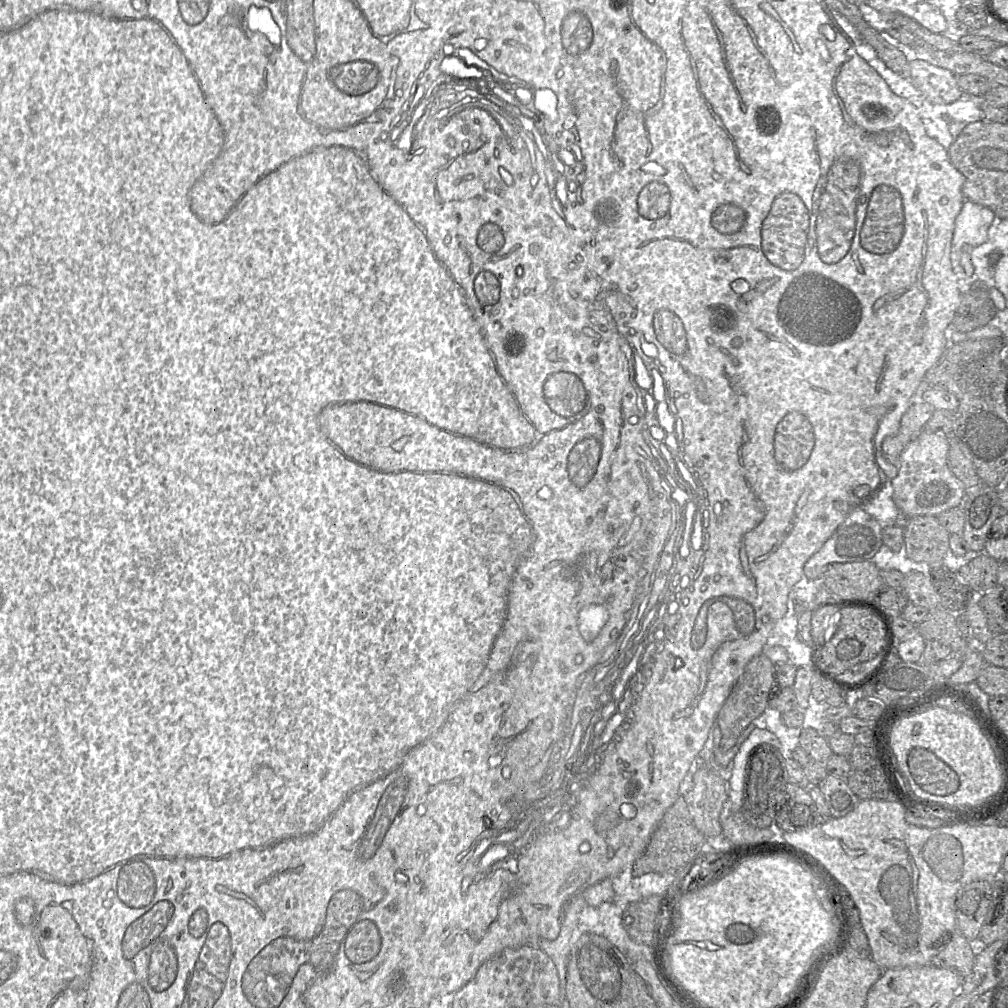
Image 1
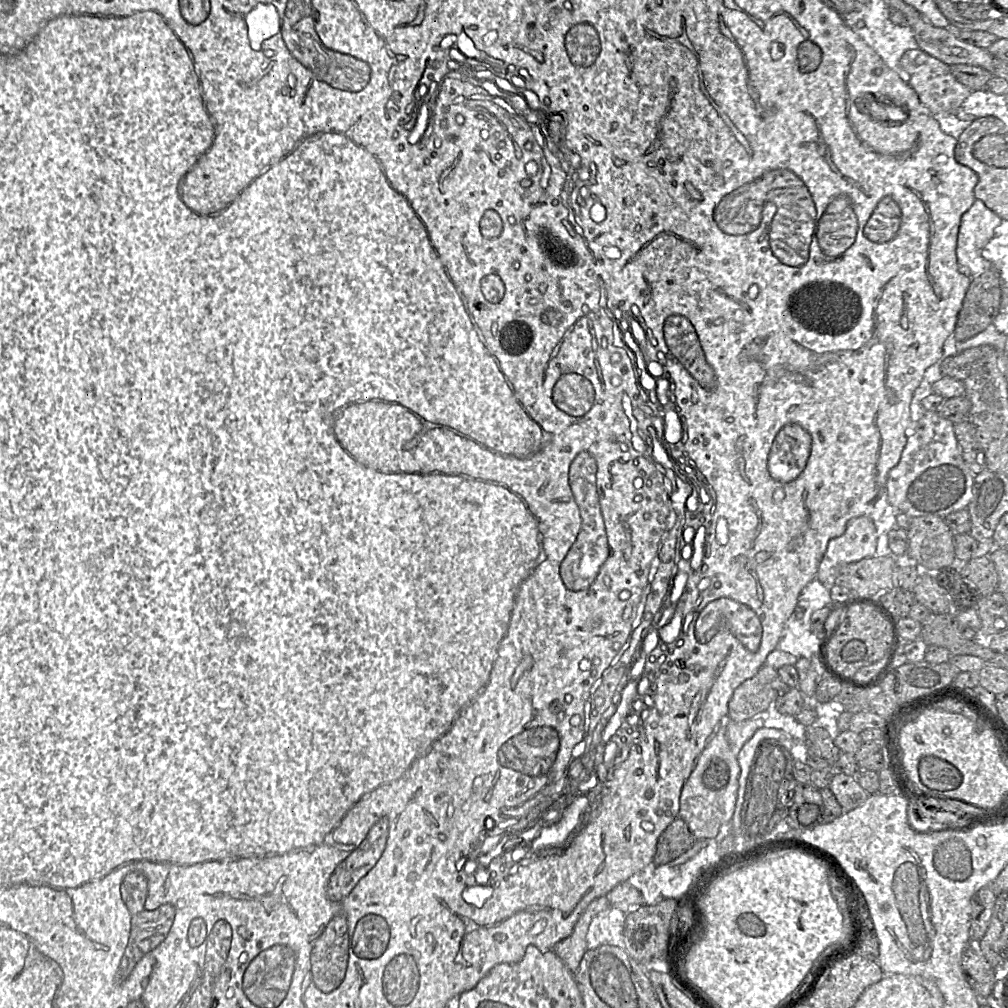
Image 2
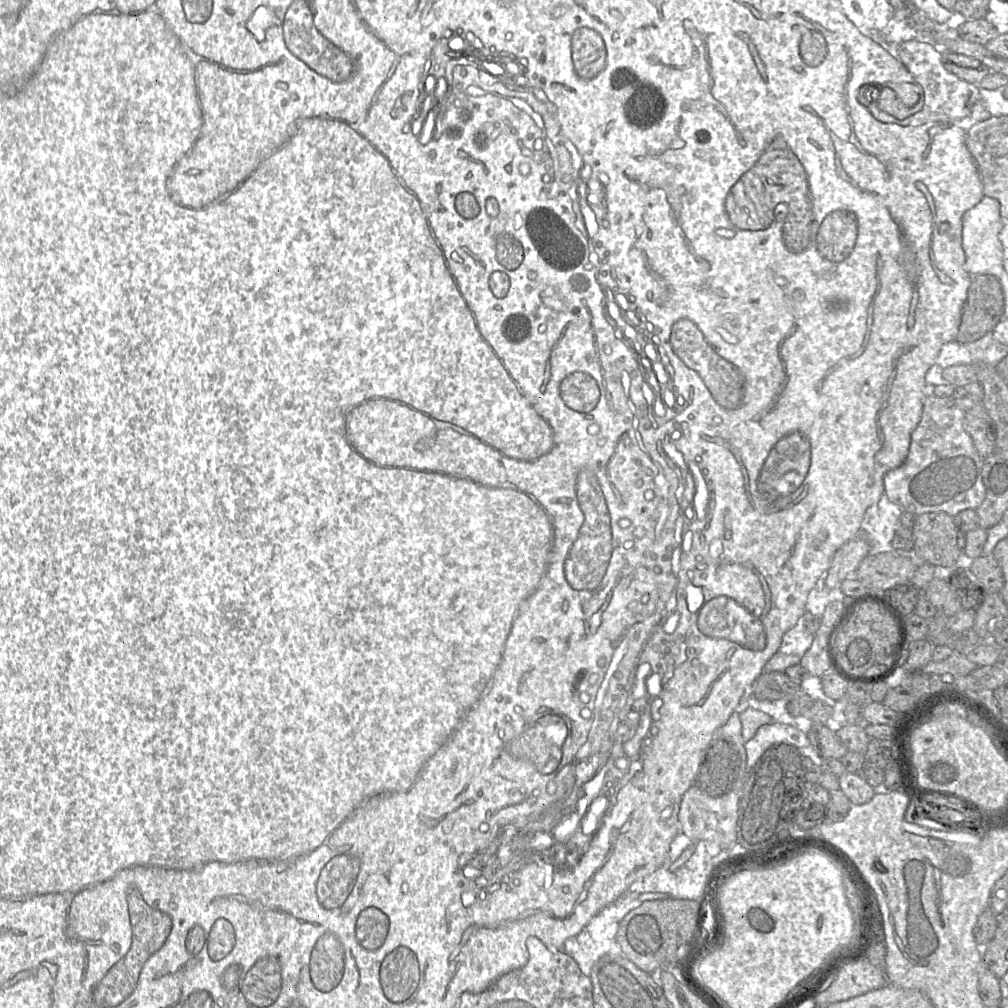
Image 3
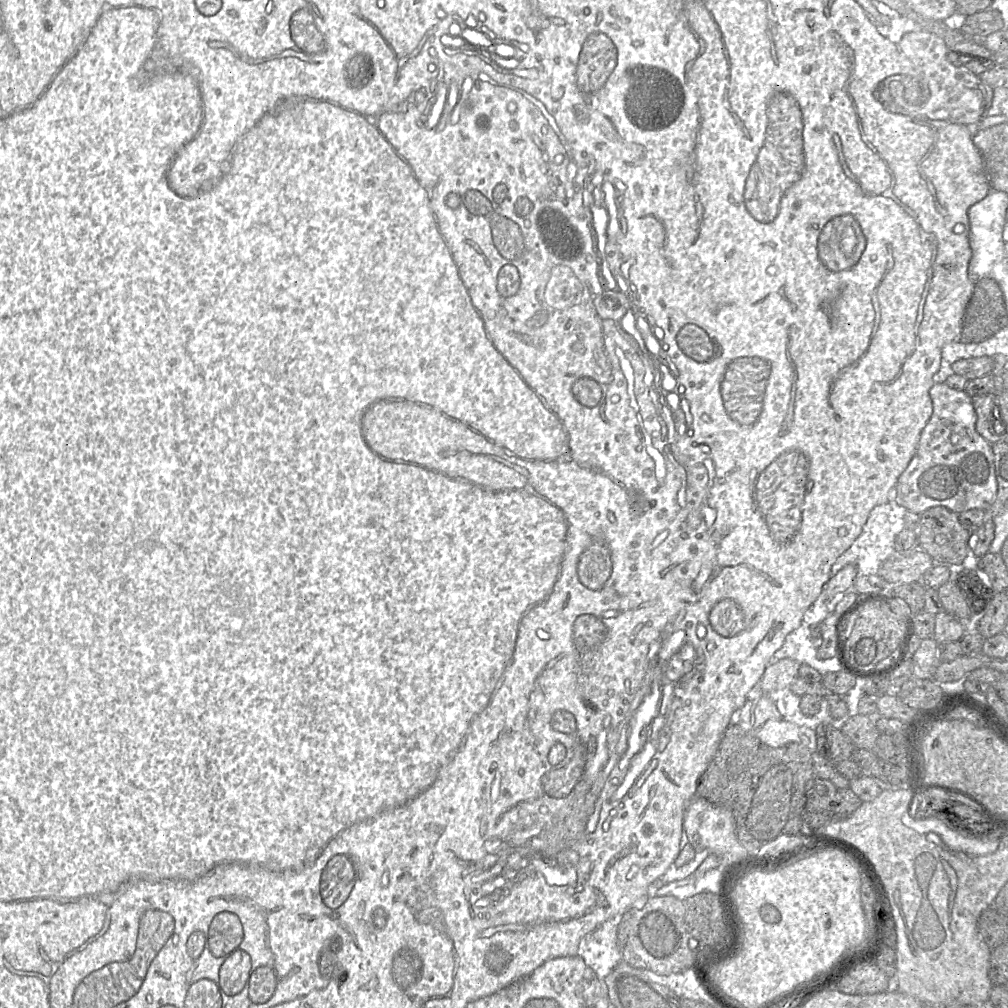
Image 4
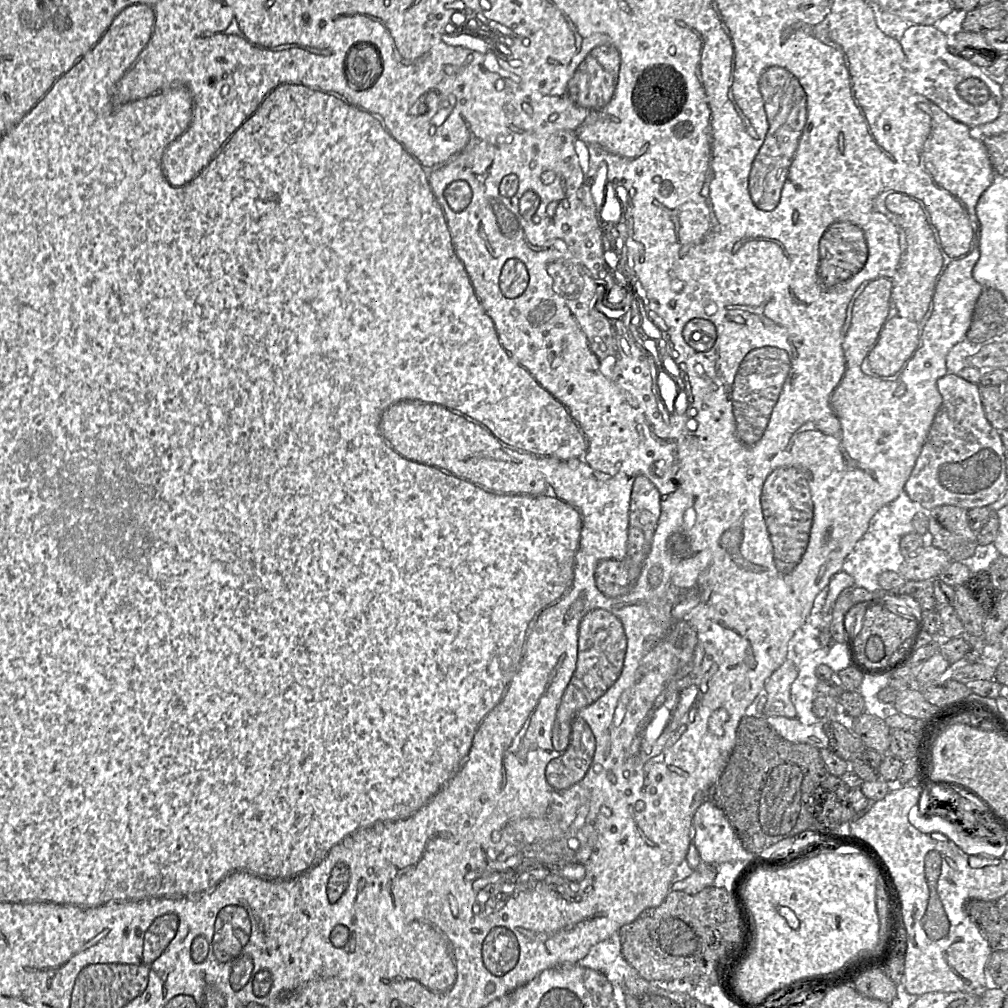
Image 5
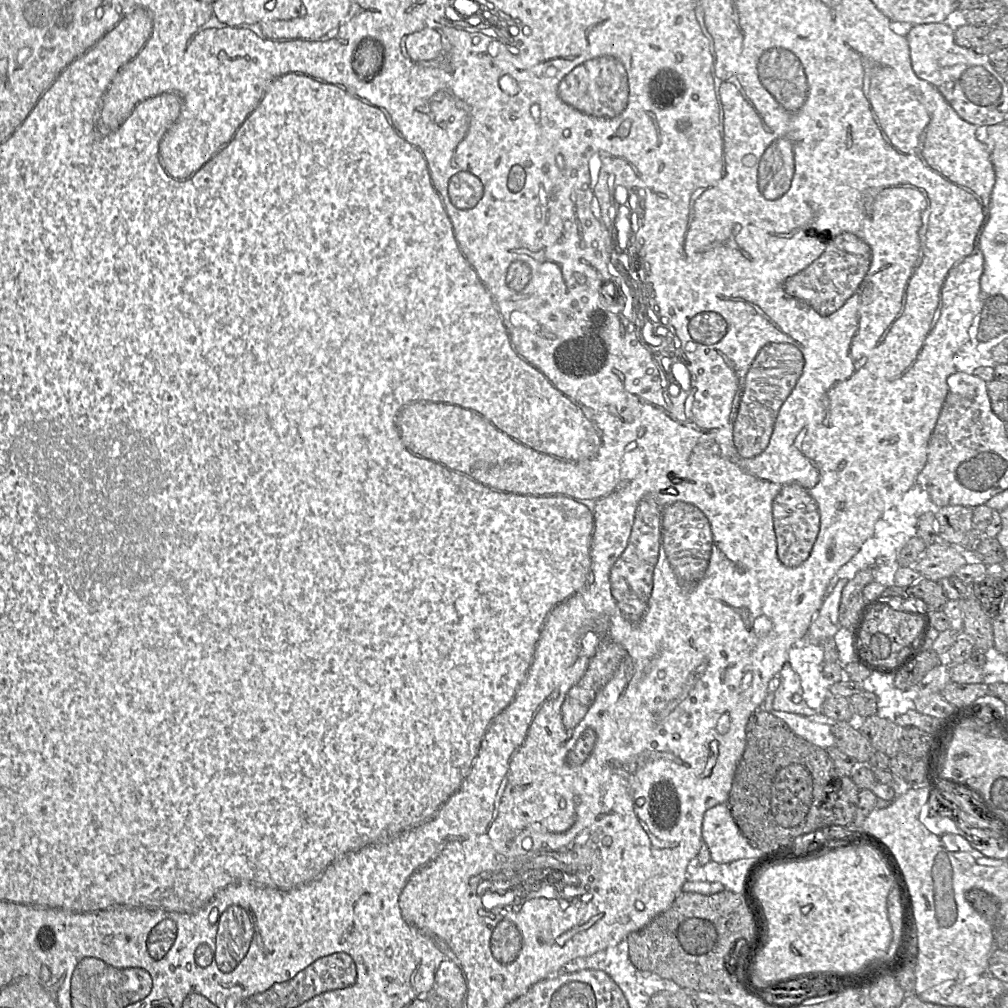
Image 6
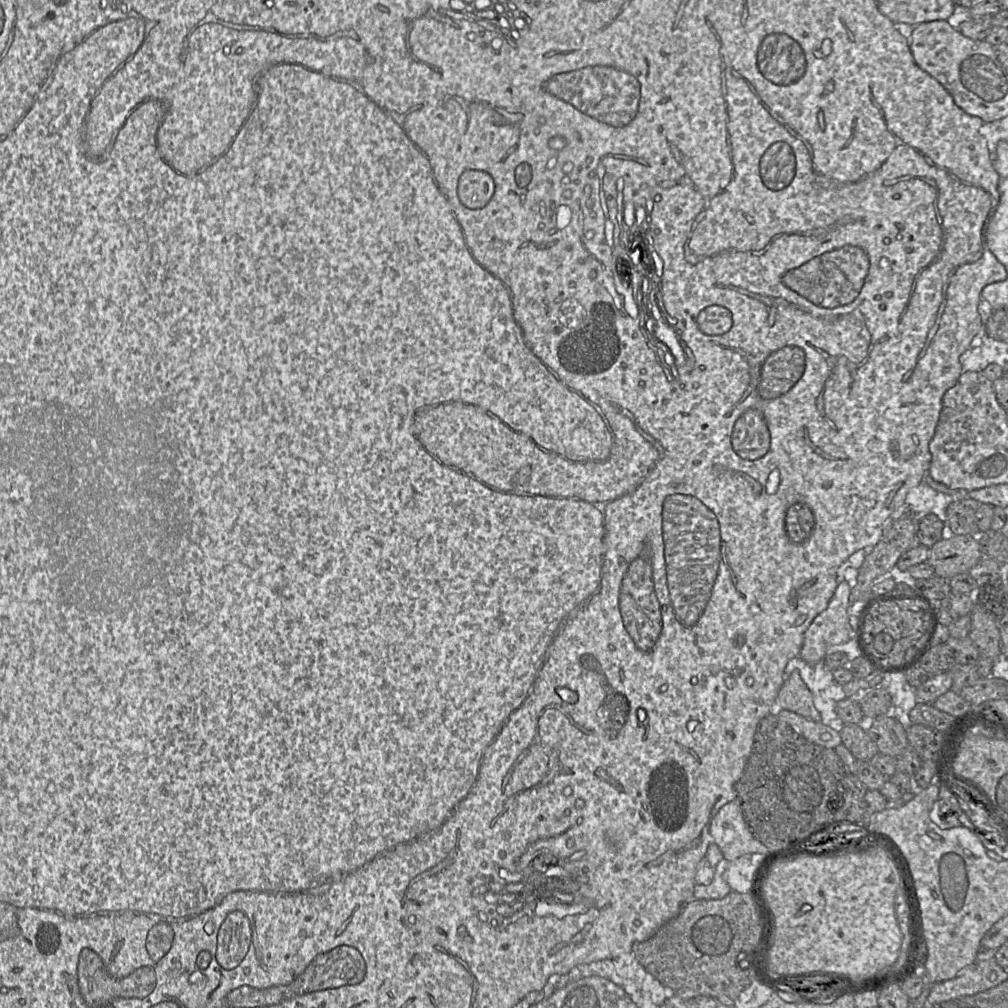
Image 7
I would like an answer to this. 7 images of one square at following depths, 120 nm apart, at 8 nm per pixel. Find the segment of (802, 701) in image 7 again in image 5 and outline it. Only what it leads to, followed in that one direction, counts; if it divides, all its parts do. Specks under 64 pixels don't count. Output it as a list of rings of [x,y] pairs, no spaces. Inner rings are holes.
[[[788,659],[770,676],[764,688],[767,694],[765,717],[796,718],[790,690],[797,676],[796,666]]]

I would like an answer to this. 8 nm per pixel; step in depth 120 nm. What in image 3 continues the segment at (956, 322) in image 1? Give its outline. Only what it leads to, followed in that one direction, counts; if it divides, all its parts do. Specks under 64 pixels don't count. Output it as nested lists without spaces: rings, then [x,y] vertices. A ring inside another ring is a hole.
[[[972,275],[955,341],[968,344],[981,339],[995,329],[1004,312],[1005,294],[998,277]]]

